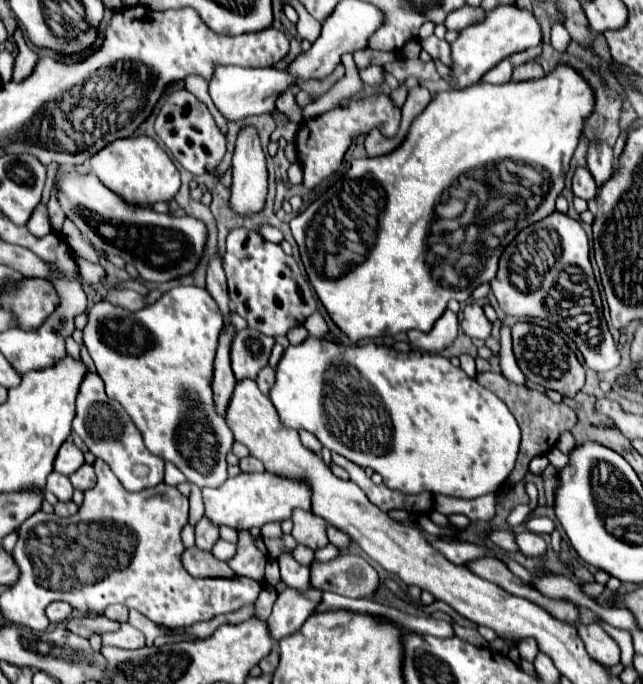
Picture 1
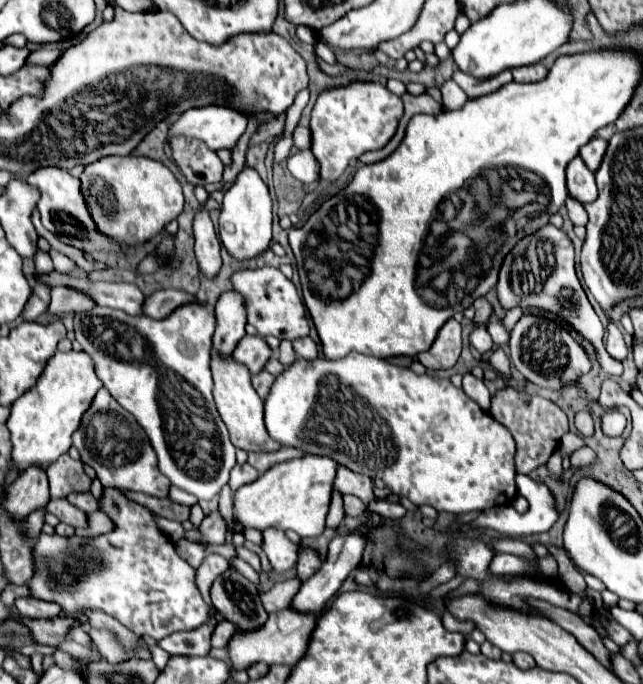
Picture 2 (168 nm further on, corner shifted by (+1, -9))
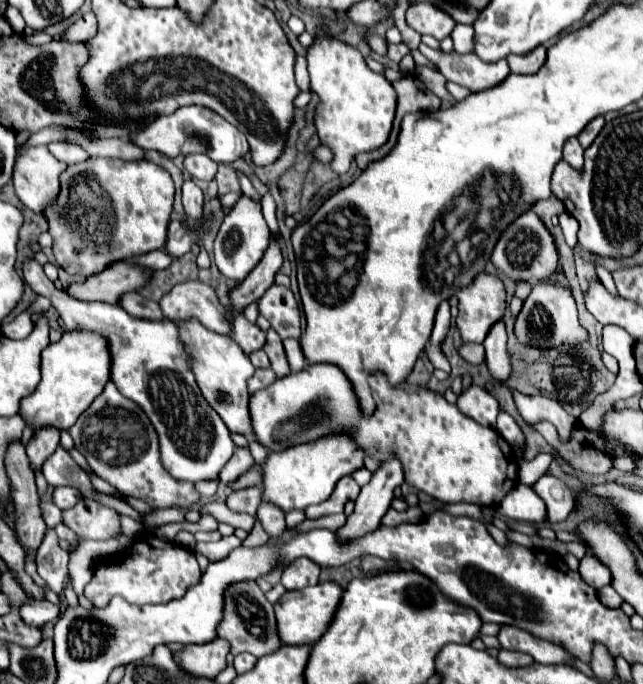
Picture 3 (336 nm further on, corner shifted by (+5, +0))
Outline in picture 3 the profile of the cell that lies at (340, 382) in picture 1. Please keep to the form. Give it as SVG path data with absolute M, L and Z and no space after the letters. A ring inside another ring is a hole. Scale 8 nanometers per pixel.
M310 364L300 372L290 372L284 378L276 378L268 388L252 394L250 412L254 434L260 444L266 444L270 452L278 452L302 442L320 440L332 434L348 434L364 450L364 456L378 462L398 460L404 470L404 482L430 494L440 502L474 502L478 506L498 506L502 498L518 484L518 458L512 446L500 436L498 430L482 426L470 416L462 414L458 404L450 404L442 392L436 392L420 384L390 384L386 374L374 372L368 376L376 410L372 414L362 412L360 400L352 382L336 364Z

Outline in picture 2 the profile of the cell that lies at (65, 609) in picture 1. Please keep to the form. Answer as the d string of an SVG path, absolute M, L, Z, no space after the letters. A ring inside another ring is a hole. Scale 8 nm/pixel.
M36 597L16 599L14 605L20 611L20 615L32 617L32 619L50 619L50 617L56 617L62 613L60 605L56 605L54 601L40 601Z

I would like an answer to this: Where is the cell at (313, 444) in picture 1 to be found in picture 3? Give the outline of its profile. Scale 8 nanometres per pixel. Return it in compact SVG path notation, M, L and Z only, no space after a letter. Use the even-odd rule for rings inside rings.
M250 440L248 450L252 452L252 458L254 458L256 464L262 464L266 460L266 456L268 456L268 448L264 444L258 444L258 440Z

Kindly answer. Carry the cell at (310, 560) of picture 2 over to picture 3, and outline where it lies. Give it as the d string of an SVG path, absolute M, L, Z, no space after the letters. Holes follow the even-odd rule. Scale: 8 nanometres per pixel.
M298 558L292 564L288 564L288 568L284 568L280 582L286 586L286 590L300 590L318 584L318 576L320 566L316 562L308 558Z

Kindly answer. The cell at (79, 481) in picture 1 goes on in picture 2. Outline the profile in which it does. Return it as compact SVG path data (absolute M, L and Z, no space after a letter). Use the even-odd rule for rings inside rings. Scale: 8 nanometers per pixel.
M72 493L66 497L72 505L76 505L78 509L82 509L84 513L94 513L100 511L100 503L98 499L92 497L92 493Z

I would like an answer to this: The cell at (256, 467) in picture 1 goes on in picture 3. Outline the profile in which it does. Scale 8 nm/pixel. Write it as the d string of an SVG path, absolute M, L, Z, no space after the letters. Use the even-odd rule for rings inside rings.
M236 448L234 454L232 454L232 458L228 460L228 464L220 472L220 482L232 484L242 474L246 474L250 468L254 468L254 460L252 460L248 448Z

